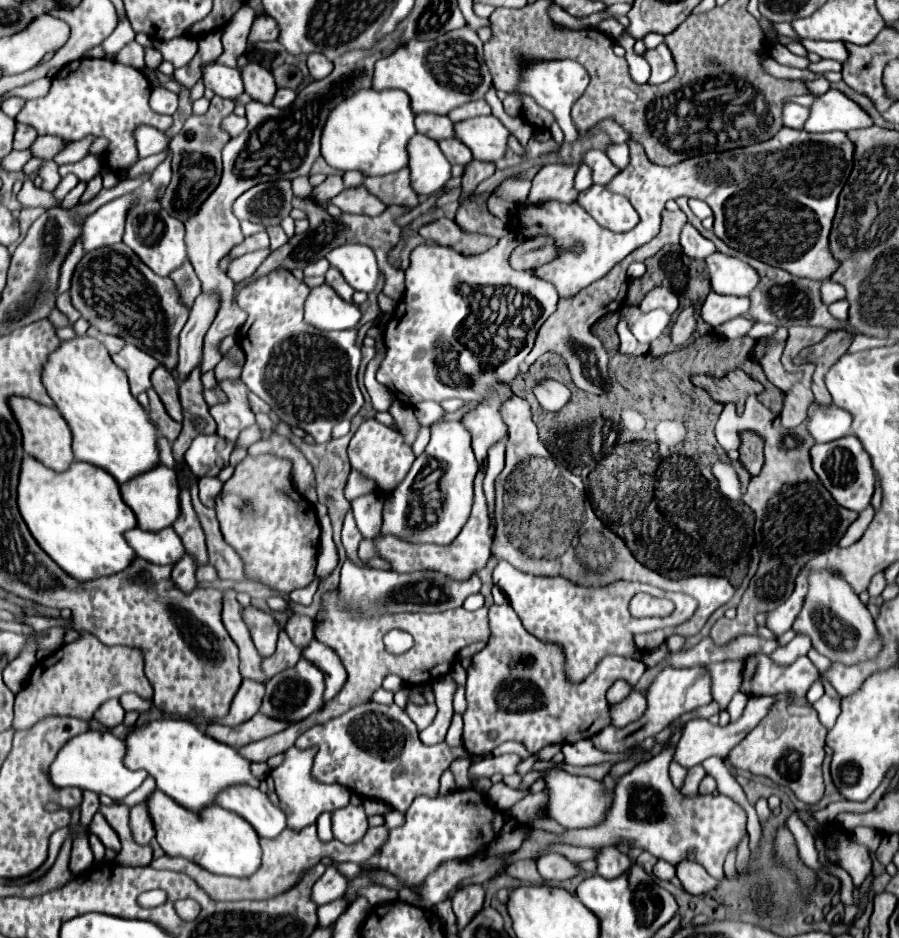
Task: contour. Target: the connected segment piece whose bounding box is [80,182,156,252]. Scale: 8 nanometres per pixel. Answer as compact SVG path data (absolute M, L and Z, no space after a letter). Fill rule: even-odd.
M144 182L144 186L140 186L134 194L112 200L100 206L92 216L88 216L88 220L84 220L84 228L80 236L84 252L120 242L124 234L124 220L128 208L132 206L132 202L148 200L148 198L156 198L156 188L152 186L152 182Z

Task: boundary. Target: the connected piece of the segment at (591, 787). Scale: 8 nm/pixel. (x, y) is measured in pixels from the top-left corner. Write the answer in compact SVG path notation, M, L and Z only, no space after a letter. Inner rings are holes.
M550 768L550 770L546 770L542 780L544 780L546 792L548 792L548 800L546 800L546 806L544 806L546 816L550 820L560 822L560 826L564 826L564 828L596 826L598 822L602 822L604 810L612 804L612 794L604 788L602 782L596 782L592 778L574 776L574 774L560 770L560 768Z

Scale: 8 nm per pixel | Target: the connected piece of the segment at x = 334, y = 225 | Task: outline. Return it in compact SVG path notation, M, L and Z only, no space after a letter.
M294 196L292 200L294 208L300 208L300 210L306 210L308 212L308 220L310 220L310 228L300 234L300 236L292 236L282 248L270 252L270 256L264 260L264 274L272 272L274 268L286 268L286 270L294 270L294 268L306 268L310 262L314 260L320 260L324 258L332 248L338 248L342 244L348 244L348 242L362 242L366 246L370 246L376 256L378 256L378 268L384 276L384 294L394 298L394 300L400 300L402 294L404 294L404 272L402 270L396 270L388 264L388 252L400 242L400 234L402 234L402 228L396 224L396 220L404 214L408 214L412 208L400 208L400 206L388 206L384 214L380 216L356 216L356 214L342 214L338 218L332 218L322 206L318 206L318 202L314 198L298 198Z

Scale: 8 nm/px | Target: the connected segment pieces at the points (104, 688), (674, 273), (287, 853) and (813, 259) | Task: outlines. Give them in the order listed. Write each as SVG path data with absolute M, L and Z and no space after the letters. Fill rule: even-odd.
M82 634L80 640L60 646L52 656L40 660L28 684L16 694L14 728L32 728L48 716L72 716L90 720L100 704L110 698L120 698L124 692L136 692L140 698L152 698L152 686L144 674L144 656L138 648L104 646L92 634Z
M680 244L664 246L660 252L656 252L656 256L648 258L644 264L646 264L646 274L630 282L626 304L632 302L632 298L644 298L656 286L672 288L678 294L680 304L702 304L706 294L710 292L710 278L706 272L706 264L702 260L692 260L690 256L684 256Z
M306 826L300 832L284 830L284 832L280 832L280 836L276 836L276 840L260 838L260 846L262 846L262 864L248 878L218 876L218 874L212 874L212 872L200 868L198 864L194 864L186 858L170 858L170 856L160 856L160 858L152 860L150 866L156 870L174 870L174 872L188 874L204 892L208 892L208 896L212 896L212 900L264 900L264 898L272 898L280 892L290 890L298 882L300 874L312 868L314 864L318 864L322 856L332 856L338 864L340 862L360 864L360 846L344 846L338 840L324 844L318 840L316 826Z
M782 128L774 138L762 144L736 148L720 154L702 154L694 158L686 158L674 166L656 166L652 164L644 148L636 144L634 140L628 140L630 146L630 164L620 170L610 182L608 190L616 194L628 194L630 204L640 214L640 222L624 234L614 234L594 222L594 218L576 202L564 204L564 202L542 202L542 204L528 204L528 206L516 206L516 212L512 214L512 220L508 222L508 228L516 234L520 234L526 240L532 240L532 236L550 236L554 244L558 246L556 260L542 264L534 270L534 276L540 280L546 280L554 284L560 298L574 296L594 280L606 276L614 264L618 264L622 258L626 258L632 250L640 248L642 244L650 242L660 232L660 214L664 210L666 200L688 196L704 200L712 212L714 212L714 234L724 240L730 248L750 254L752 258L758 258L770 266L784 268L792 276L810 278L810 280L830 280L840 262L830 254L828 248L828 236L832 228L832 218L838 204L838 194L842 186L846 184L846 178L852 170L852 142L842 132L828 132L828 134L810 134L806 130L792 130ZM580 240L586 250L584 254L576 256L568 248Z

